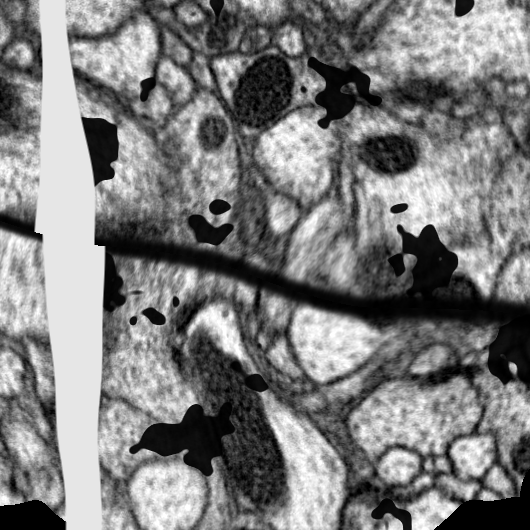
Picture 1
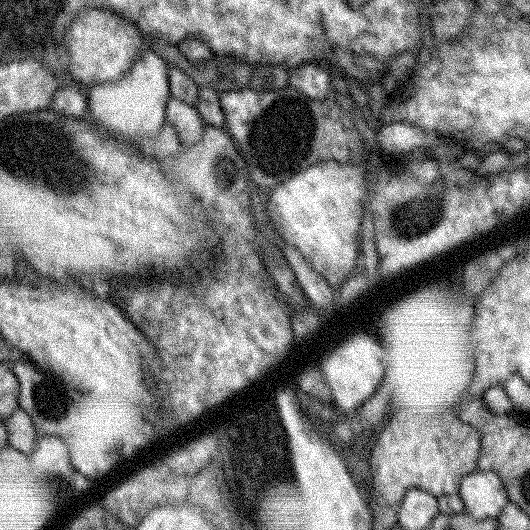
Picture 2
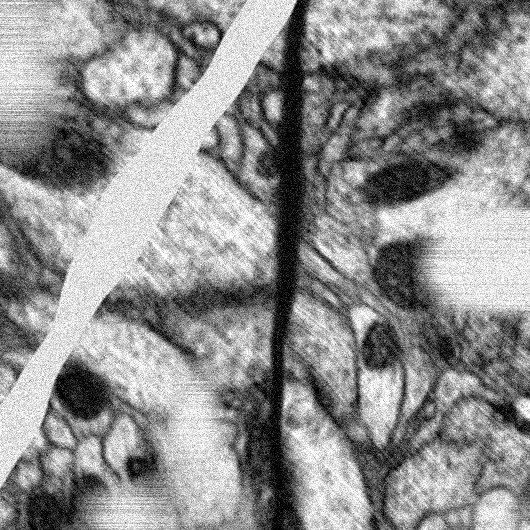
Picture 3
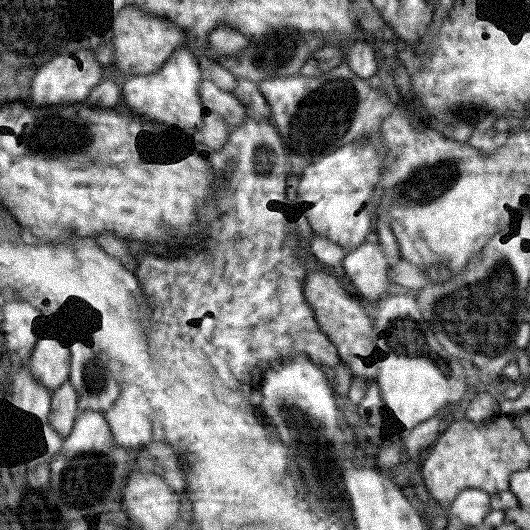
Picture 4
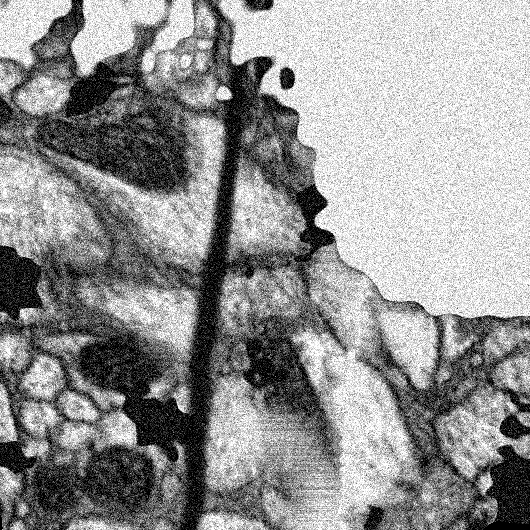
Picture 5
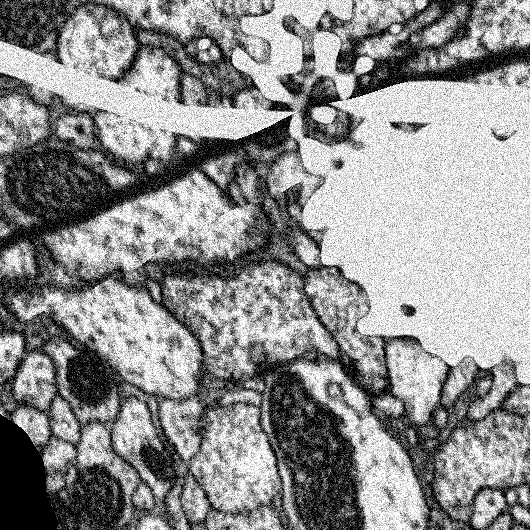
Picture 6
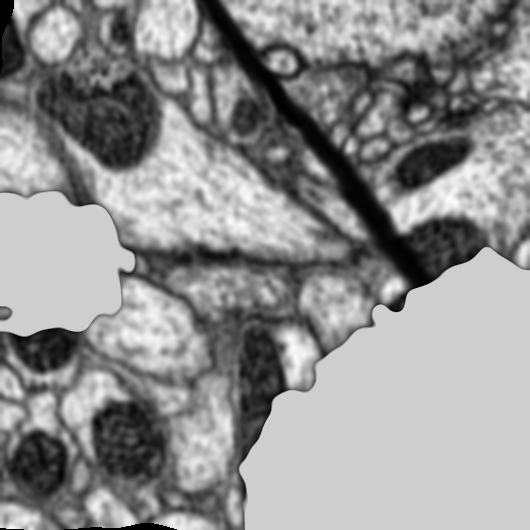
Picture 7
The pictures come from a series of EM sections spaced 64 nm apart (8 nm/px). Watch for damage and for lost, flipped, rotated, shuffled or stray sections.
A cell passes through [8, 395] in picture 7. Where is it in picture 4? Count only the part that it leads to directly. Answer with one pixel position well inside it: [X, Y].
[64, 408]

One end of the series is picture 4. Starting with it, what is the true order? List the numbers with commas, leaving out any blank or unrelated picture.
4, 1, 2, 6, 3, 5, 7

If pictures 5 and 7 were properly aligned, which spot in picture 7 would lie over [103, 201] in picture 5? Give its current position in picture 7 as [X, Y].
[74, 184]

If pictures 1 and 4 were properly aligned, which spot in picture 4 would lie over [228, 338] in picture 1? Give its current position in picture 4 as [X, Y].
[317, 396]

